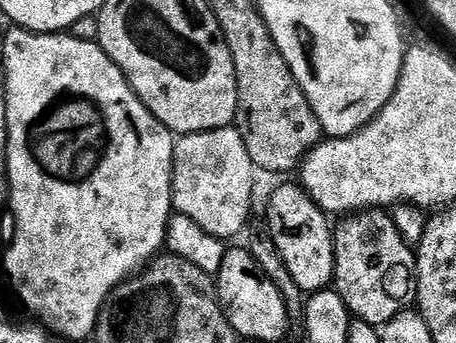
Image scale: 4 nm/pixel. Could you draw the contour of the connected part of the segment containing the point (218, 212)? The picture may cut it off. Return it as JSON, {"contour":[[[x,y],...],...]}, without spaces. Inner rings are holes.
{"contour":[[[238,127],[218,128],[212,132],[189,132],[175,142],[175,161],[171,175],[171,202],[174,211],[185,218],[193,218],[201,230],[213,234],[218,240],[231,242],[247,224],[251,216],[251,195],[255,192],[257,169],[251,163],[249,150],[241,138]]]}

